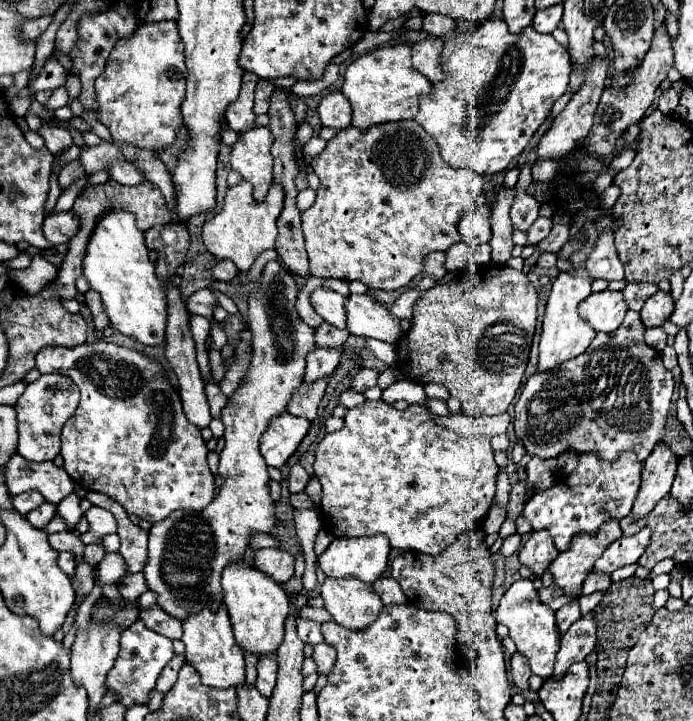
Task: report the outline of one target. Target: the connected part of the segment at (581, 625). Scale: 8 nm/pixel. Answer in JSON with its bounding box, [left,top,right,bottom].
[553,612,597,680]

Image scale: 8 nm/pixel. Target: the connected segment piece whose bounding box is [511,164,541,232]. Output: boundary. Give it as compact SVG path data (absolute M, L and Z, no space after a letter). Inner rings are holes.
M523 166L523 172L519 176L519 182L517 182L517 196L515 196L515 202L513 202L513 208L511 208L511 220L513 220L513 228L515 230L527 230L535 218L539 216L539 202L525 194L525 188L531 184L531 166Z

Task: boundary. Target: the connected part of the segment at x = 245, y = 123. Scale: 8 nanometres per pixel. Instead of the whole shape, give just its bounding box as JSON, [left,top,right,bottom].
[225,72,257,132]

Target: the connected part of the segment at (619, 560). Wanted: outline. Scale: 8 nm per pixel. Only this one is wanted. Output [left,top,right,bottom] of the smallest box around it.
[593,528,651,574]

